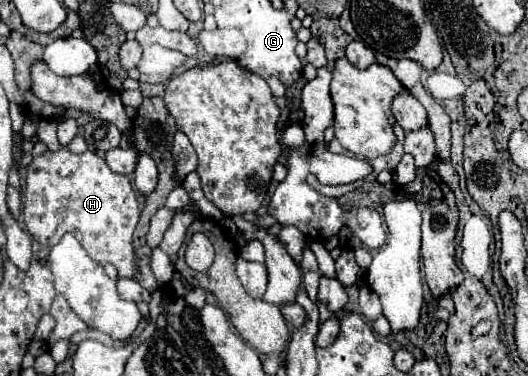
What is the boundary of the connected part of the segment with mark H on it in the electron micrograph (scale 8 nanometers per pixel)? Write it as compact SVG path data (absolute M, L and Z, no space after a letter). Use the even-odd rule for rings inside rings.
M67 147L59 151L45 151L43 155L35 157L27 167L23 217L29 233L43 247L53 247L59 243L59 239L65 233L73 233L93 261L97 261L99 265L103 265L103 261L113 263L117 267L119 279L135 279L139 269L137 269L135 251L133 251L133 231L137 227L139 215L141 215L139 203L129 177L113 173L107 167L105 159L97 157L93 151L85 151L81 155L71 153Z

